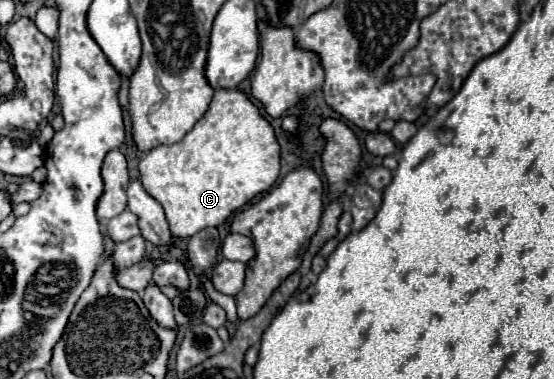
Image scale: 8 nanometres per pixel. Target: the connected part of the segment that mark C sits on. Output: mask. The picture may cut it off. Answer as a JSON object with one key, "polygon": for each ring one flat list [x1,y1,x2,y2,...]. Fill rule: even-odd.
{"polygon":[[218,89,206,115,194,125,184,139,172,147,160,145,144,153,140,161,140,181,148,195,152,195,166,213,174,237,192,237,200,229,222,225,234,211,244,207,250,199,268,191,280,173,280,145,274,127,262,115,260,107,240,89]]}

